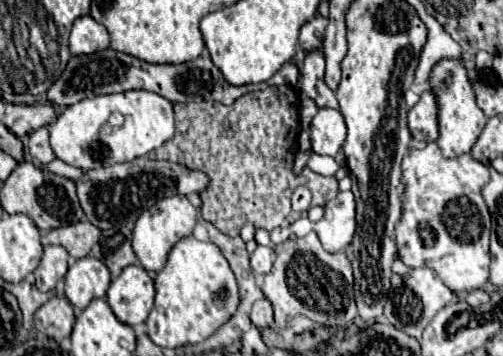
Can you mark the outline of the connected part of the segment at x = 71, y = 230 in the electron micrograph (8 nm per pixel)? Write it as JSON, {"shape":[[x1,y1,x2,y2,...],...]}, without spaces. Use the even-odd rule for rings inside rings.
{"shape":[[76,222,46,232,42,244,60,244,72,258,84,258,90,248,100,240,100,234,102,232,90,222]]}

